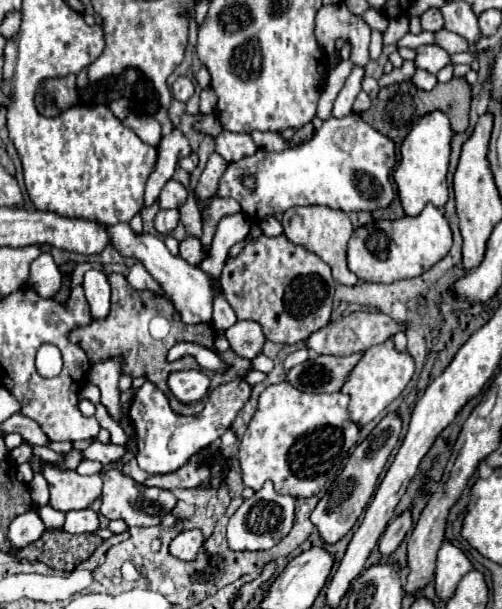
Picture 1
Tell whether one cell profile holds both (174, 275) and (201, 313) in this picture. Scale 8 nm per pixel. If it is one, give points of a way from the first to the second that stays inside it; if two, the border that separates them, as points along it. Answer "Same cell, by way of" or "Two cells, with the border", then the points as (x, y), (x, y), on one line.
Same cell, by way of (196, 291)

